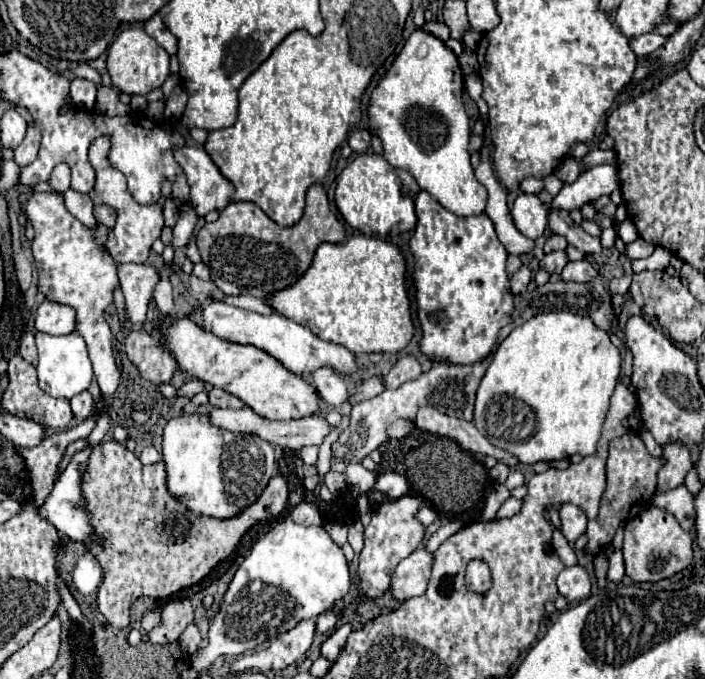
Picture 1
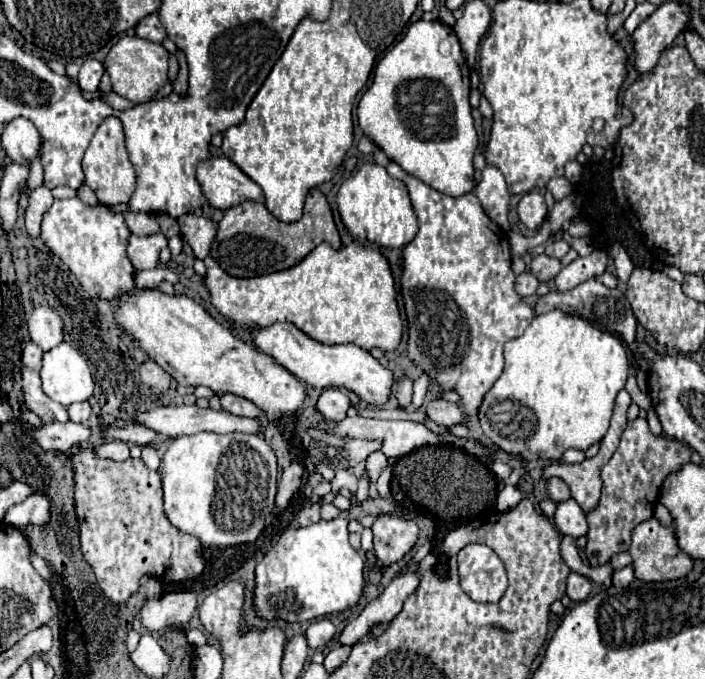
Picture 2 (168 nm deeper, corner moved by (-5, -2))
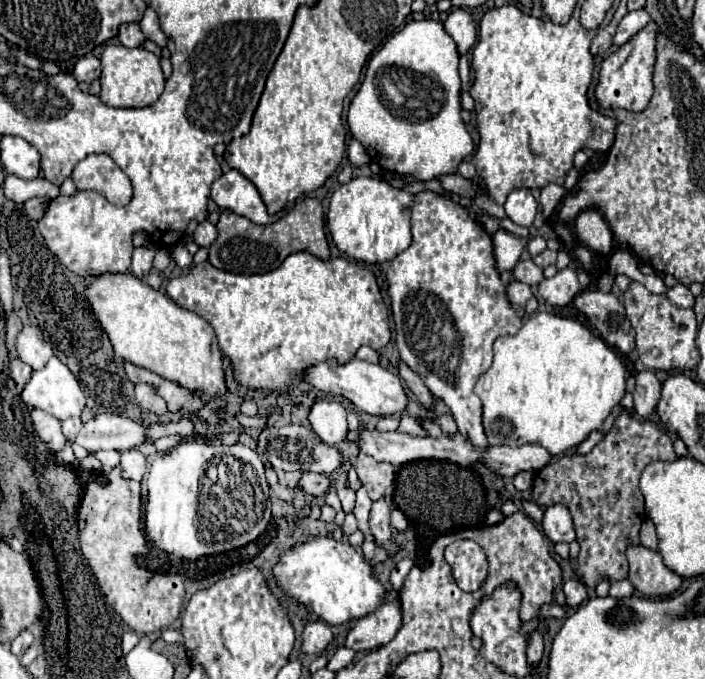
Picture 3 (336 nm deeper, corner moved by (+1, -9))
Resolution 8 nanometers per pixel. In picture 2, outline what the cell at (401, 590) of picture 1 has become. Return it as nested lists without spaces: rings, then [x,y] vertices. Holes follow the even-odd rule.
[[[412,565],[402,575],[394,577],[392,583],[378,595],[374,601],[366,603],[362,613],[346,625],[340,635],[340,643],[356,645],[362,637],[370,633],[370,629],[378,623],[390,623],[400,611],[404,599],[418,587],[418,565]]]

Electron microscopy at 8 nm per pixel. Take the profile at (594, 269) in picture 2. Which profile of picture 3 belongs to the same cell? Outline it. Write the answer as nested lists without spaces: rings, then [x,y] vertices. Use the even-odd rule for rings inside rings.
[[[564,268],[552,278],[544,278],[538,286],[538,294],[552,306],[566,306],[578,294],[578,276],[574,268]]]

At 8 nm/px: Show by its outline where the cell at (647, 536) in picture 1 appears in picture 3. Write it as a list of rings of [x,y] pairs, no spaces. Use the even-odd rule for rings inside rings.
[[[638,544],[626,548],[626,558],[630,564],[628,580],[638,592],[646,596],[662,596],[672,594],[680,588],[682,578],[666,568],[660,552]]]

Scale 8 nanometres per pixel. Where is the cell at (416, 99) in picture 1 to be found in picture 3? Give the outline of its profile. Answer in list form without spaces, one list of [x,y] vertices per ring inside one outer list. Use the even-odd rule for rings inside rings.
[[[422,20],[408,22],[396,36],[392,36],[370,62],[364,82],[350,102],[348,128],[352,136],[366,148],[368,156],[380,168],[396,174],[414,176],[416,180],[434,180],[444,174],[456,174],[460,162],[470,156],[475,148],[464,122],[460,108],[460,76],[458,76],[458,50],[442,22]]]

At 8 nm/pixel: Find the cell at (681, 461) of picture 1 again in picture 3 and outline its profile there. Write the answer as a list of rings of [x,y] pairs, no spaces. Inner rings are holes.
[[[646,518],[644,520],[644,524],[642,524],[642,528],[640,528],[640,542],[642,544],[646,544],[648,548],[658,548],[658,536],[656,536],[656,526],[654,526],[654,522],[650,520],[650,518]]]

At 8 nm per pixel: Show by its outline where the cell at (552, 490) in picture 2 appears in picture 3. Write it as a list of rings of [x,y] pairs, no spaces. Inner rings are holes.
[[[622,412],[620,416],[616,416],[614,426],[606,434],[606,438],[602,442],[598,442],[590,454],[586,454],[586,456],[580,456],[580,454],[558,456],[558,460],[554,464],[548,464],[534,474],[532,498],[536,500],[536,504],[538,506],[552,506],[552,504],[560,502],[560,504],[566,504],[570,514],[572,514],[574,528],[576,528],[576,540],[580,544],[578,576],[588,586],[590,598],[594,596],[594,588],[600,582],[600,578],[608,576],[612,582],[616,582],[616,580],[624,580],[628,576],[628,560],[624,556],[624,550],[630,544],[640,542],[640,536],[638,536],[640,524],[646,520],[644,496],[640,492],[638,482],[640,482],[644,468],[652,460],[676,460],[672,438],[664,430],[660,430],[656,424],[642,422],[642,420],[638,420],[638,416],[628,416]]]

